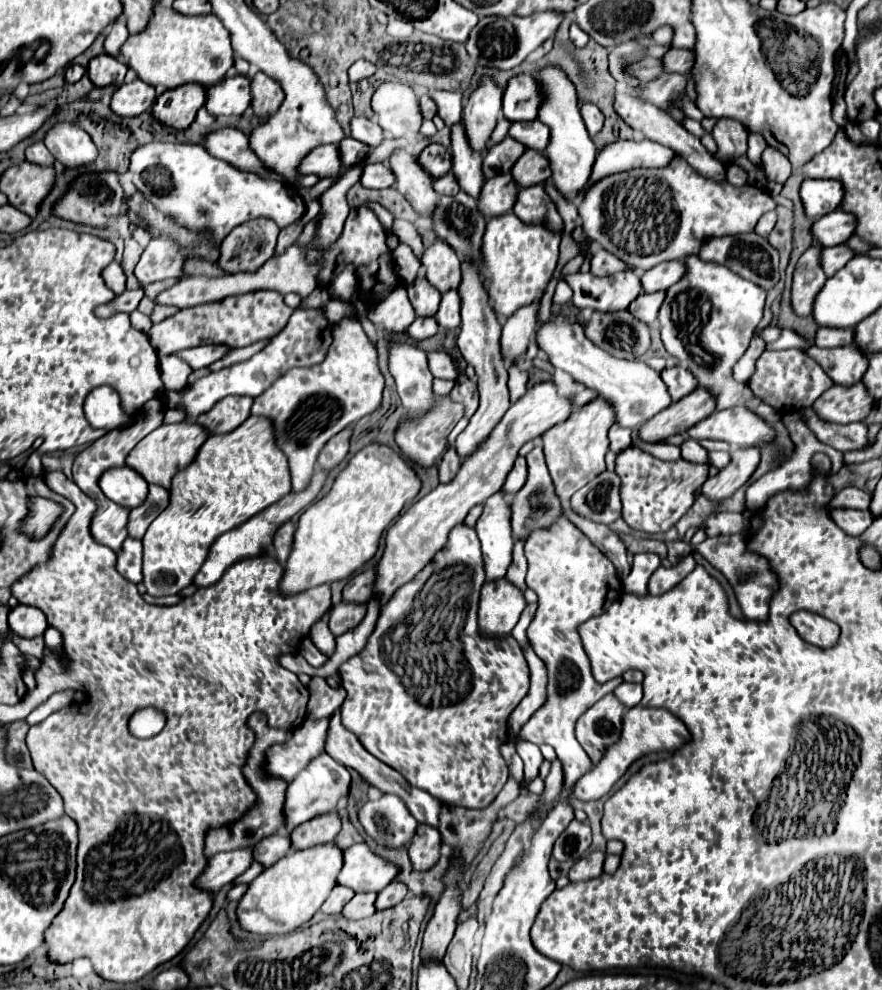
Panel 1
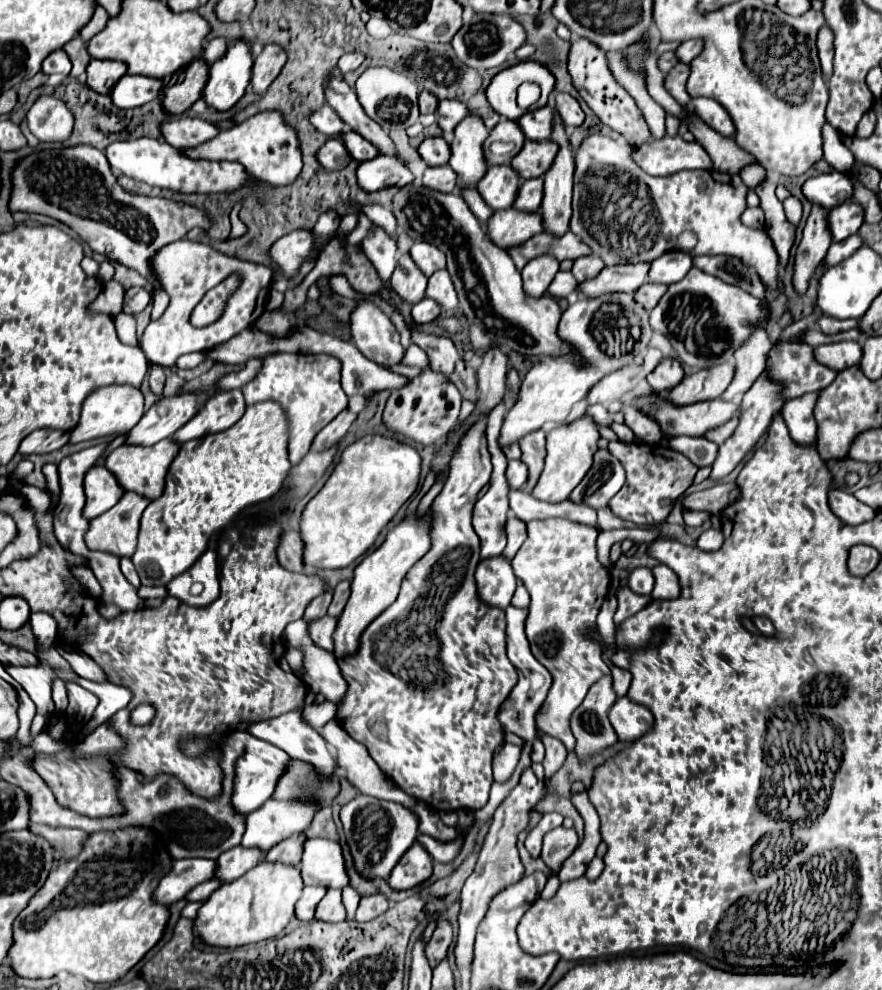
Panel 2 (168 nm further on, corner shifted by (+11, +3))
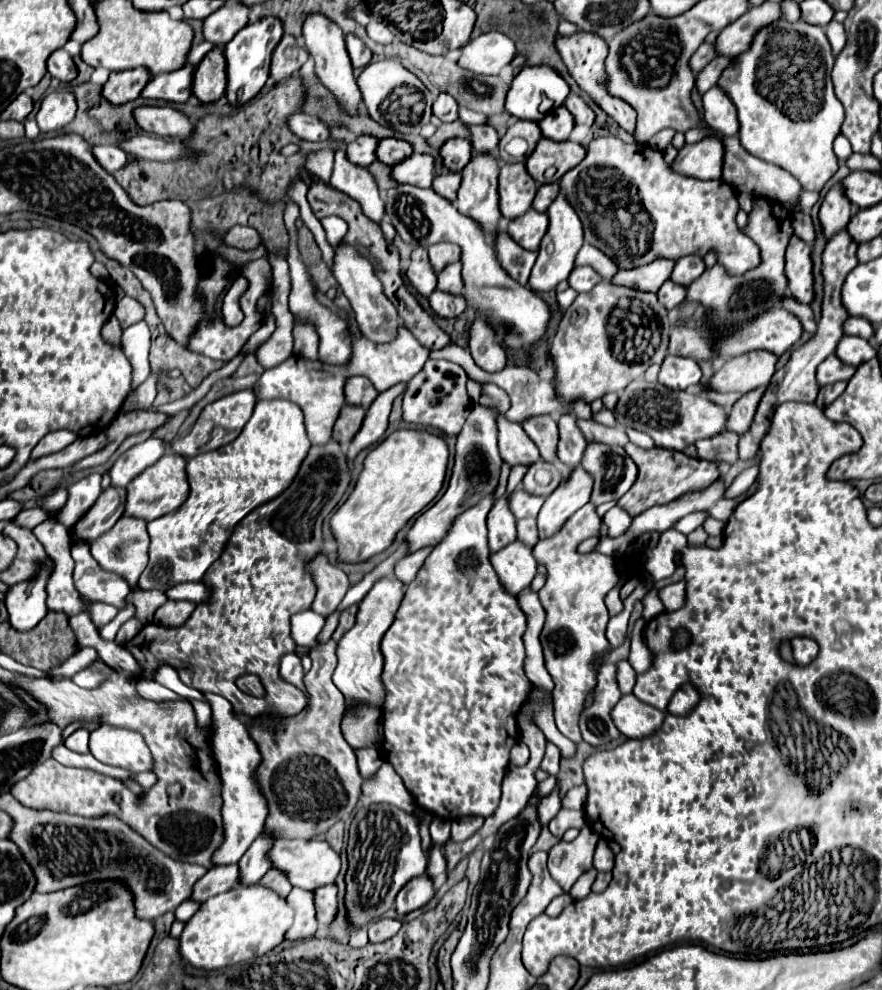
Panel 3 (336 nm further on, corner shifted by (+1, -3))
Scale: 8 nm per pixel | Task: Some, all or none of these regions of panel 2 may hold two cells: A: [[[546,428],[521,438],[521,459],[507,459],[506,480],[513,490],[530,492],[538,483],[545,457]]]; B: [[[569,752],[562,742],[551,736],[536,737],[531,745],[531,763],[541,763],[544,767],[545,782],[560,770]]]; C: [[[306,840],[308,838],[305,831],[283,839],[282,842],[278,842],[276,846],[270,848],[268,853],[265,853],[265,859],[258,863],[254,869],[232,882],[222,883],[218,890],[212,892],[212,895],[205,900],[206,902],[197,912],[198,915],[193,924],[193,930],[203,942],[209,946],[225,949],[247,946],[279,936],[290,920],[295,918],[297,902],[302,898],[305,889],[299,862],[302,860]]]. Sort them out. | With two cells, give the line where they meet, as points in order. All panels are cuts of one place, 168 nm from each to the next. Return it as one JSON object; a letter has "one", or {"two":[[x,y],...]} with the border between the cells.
{"A":{"two":[[521,459],[526,467],[526,479],[521,488]]},"B":{"two":[[540,736],[544,746],[542,762]]},"C":{"two":[[264,859],[281,861],[298,865]]}}

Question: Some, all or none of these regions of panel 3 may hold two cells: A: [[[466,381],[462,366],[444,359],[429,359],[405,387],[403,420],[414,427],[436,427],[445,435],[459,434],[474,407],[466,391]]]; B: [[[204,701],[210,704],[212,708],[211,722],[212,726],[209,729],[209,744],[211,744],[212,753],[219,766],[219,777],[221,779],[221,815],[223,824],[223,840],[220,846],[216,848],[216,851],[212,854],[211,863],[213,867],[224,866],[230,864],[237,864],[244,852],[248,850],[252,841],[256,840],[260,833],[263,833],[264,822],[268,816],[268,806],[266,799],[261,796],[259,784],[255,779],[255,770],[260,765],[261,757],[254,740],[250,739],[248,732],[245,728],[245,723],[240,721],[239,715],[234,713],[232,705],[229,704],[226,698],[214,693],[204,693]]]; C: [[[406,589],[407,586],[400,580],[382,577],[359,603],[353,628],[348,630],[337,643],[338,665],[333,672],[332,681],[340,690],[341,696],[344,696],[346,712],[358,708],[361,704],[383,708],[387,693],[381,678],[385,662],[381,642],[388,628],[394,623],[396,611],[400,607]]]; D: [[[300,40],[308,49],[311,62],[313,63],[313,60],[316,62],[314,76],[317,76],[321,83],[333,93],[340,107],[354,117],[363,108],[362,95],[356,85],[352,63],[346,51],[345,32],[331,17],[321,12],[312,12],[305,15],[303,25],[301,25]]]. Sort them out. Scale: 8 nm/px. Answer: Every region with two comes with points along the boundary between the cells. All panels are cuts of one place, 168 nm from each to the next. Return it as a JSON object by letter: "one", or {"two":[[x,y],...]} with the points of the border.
{"A":"one","B":"one","C":"one","D":"one"}

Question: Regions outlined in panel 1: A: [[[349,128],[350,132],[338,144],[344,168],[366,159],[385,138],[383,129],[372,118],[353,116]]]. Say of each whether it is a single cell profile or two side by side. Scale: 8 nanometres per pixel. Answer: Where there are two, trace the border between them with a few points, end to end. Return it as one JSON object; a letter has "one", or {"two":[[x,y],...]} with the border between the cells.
{"A":{"two":[[348,134],[364,142],[371,150]]}}

